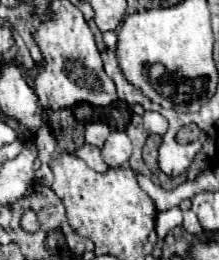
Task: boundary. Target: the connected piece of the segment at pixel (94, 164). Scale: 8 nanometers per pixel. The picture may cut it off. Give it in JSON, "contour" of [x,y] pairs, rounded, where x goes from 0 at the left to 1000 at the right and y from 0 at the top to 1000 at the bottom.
{"contour":[[[379,554],[370,569],[342,577],[342,600],[361,600],[370,615],[388,615],[397,638],[425,646],[425,654],[443,654],[443,662],[479,662],[489,654],[489,631],[461,608],[461,577],[434,569],[425,554]]]}

